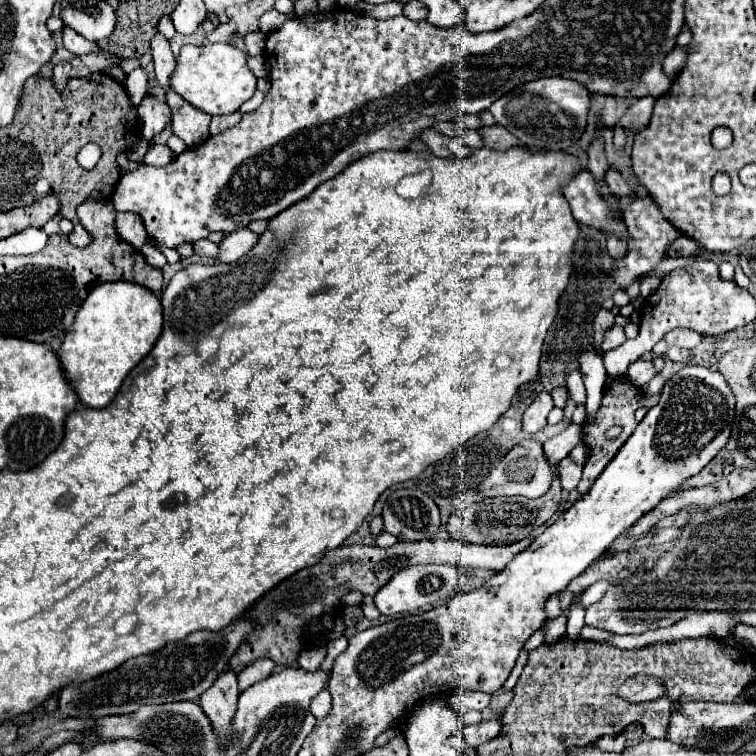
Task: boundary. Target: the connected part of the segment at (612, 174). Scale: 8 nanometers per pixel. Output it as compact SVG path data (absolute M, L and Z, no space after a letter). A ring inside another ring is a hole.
M610 169L610 171L606 173L606 183L608 183L608 187L610 187L610 191L612 191L614 197L618 197L618 199L632 197L632 189L628 187L628 183L626 183L626 179L622 177L620 171Z

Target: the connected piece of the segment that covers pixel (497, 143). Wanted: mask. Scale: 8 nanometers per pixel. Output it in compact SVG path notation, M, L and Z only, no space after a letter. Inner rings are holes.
M490 125L490 127L480 127L476 129L484 141L486 147L490 149L510 149L512 145L522 145L520 141L516 141L516 137L512 137L512 133L508 133L504 127L500 125Z

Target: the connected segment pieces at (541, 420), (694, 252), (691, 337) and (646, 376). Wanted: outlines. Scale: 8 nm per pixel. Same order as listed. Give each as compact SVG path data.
M542 391L534 397L534 401L530 403L530 407L524 411L524 417L522 417L522 427L526 433L536 433L536 431L542 431L546 425L548 425L548 413L554 409L554 403L552 403L552 397L550 393Z
M680 235L676 237L670 245L668 245L668 251L664 253L666 259L692 259L692 257L698 257L700 255L700 247L696 241Z
M672 329L670 333L666 333L664 341L666 341L668 345L674 345L674 347L694 349L694 347L702 341L702 335L698 335L698 333L692 331L692 329Z
M644 359L632 363L630 369L628 369L630 381L632 381L634 385L638 385L638 387L644 387L654 375L656 375L656 369L654 369L652 361L644 361Z

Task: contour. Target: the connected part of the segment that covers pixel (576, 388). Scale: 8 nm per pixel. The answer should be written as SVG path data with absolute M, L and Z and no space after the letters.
M572 371L572 373L568 375L566 389L568 389L570 397L572 397L578 405L586 401L586 391L584 391L584 383L582 383L582 375L580 375L580 371Z

